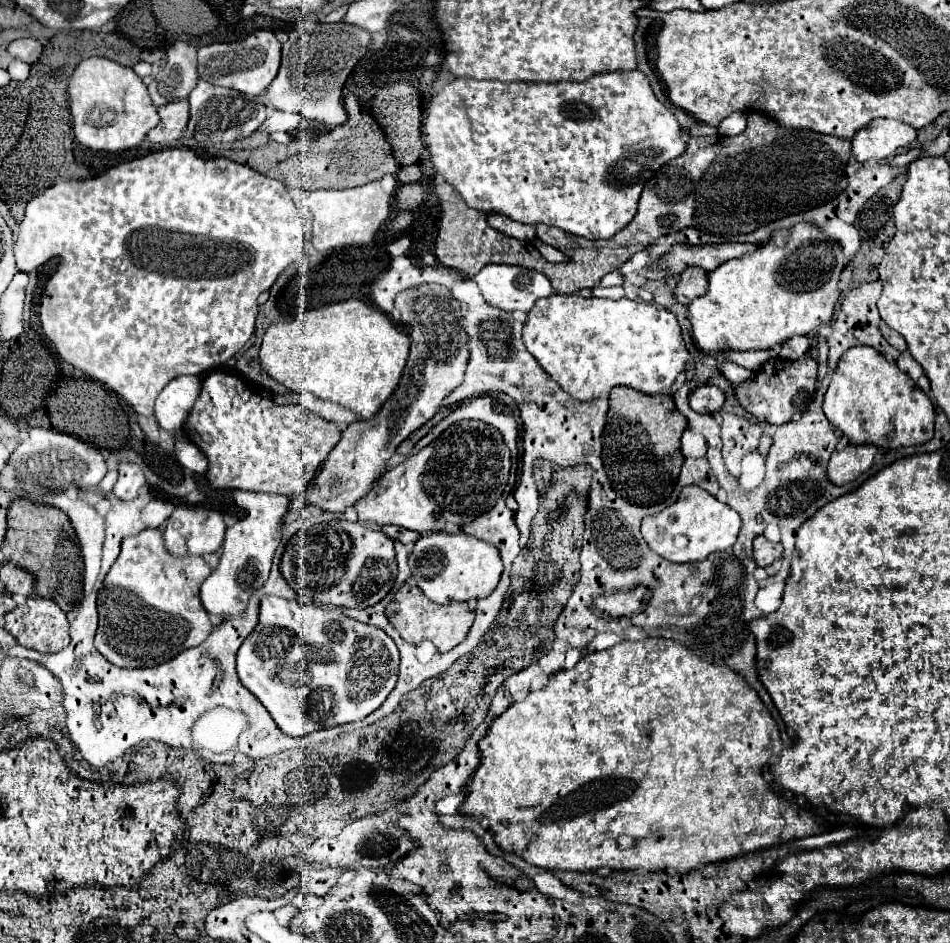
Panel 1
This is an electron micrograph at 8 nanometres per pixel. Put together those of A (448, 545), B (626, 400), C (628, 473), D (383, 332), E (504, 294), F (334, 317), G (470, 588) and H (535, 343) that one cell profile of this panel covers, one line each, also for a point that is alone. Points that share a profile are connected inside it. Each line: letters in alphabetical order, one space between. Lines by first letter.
A G
B C
D F
E
H

